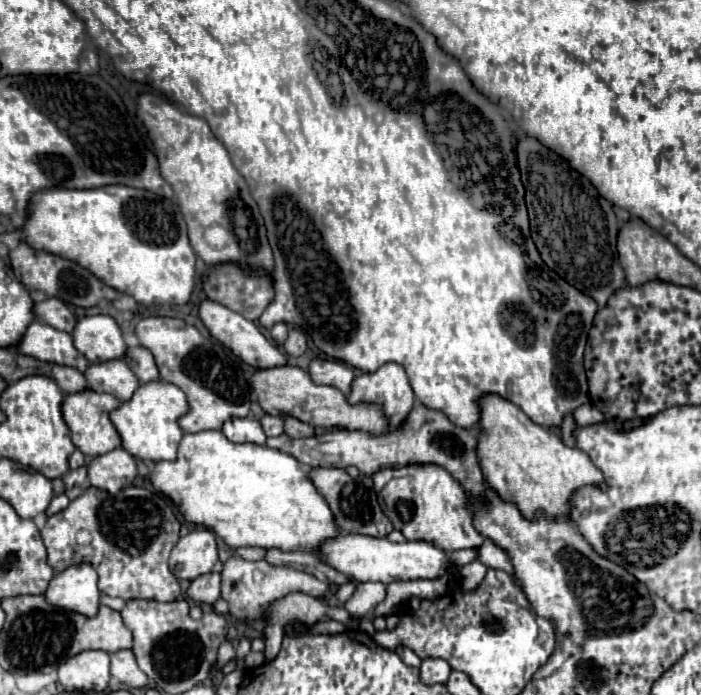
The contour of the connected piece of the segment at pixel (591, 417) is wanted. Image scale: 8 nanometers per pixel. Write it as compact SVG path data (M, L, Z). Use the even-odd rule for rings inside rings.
M582 404L580 408L574 410L574 420L578 426L588 426L588 424L596 424L596 422L604 422L604 414L600 410L596 410L592 404Z

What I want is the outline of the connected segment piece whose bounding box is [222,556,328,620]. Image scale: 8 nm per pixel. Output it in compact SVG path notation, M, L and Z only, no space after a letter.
M232 556L222 570L222 598L230 604L230 616L234 620L260 620L272 602L294 590L322 598L328 592L328 584L288 566L272 566L266 560L248 562L240 556Z

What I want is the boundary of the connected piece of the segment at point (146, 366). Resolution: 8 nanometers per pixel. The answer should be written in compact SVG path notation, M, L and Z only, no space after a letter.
M142 346L128 348L128 352L126 352L126 364L132 368L134 376L140 382L150 382L150 380L158 380L160 378L152 354L146 348L142 348Z

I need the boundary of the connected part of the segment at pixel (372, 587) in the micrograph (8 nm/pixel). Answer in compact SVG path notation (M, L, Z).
M364 582L364 584L356 584L354 594L350 596L350 600L344 604L344 608L356 616L362 618L366 616L378 602L382 602L386 596L386 586L382 582Z

